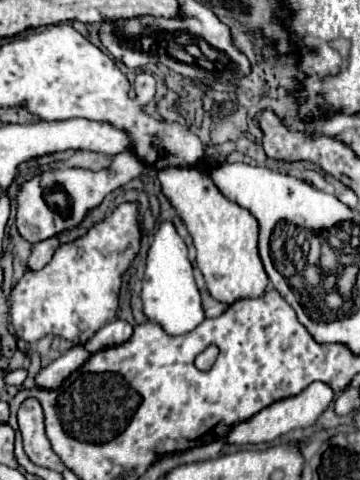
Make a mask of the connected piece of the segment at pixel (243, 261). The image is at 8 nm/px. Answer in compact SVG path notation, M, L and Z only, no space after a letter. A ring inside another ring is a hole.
M166 168L158 172L158 180L164 196L178 210L180 218L184 216L184 224L198 250L196 264L206 276L204 280L210 296L224 304L232 304L240 298L262 296L266 292L268 276L258 252L259 224L256 218L242 206L222 196L210 176L198 168ZM194 212L200 212L202 216L194 216Z

